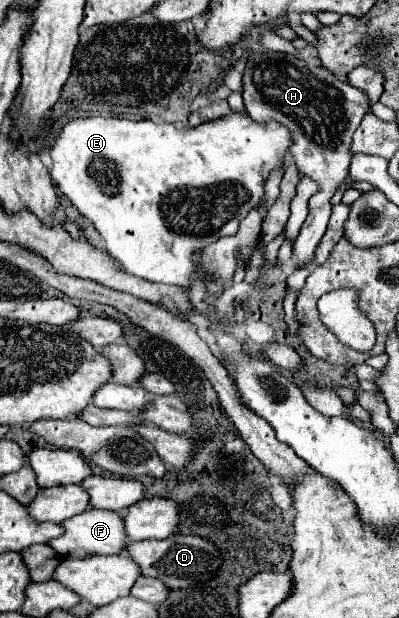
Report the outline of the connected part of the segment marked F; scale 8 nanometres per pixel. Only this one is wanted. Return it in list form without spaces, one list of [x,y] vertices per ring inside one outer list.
[[[87,510],[71,520],[67,520],[67,524],[63,524],[63,528],[67,528],[67,532],[55,540],[51,540],[49,546],[53,546],[61,556],[67,558],[85,558],[85,556],[93,556],[93,554],[119,554],[125,550],[127,546],[127,534],[125,534],[125,524],[123,524],[123,516],[119,512],[111,512],[111,510]]]

